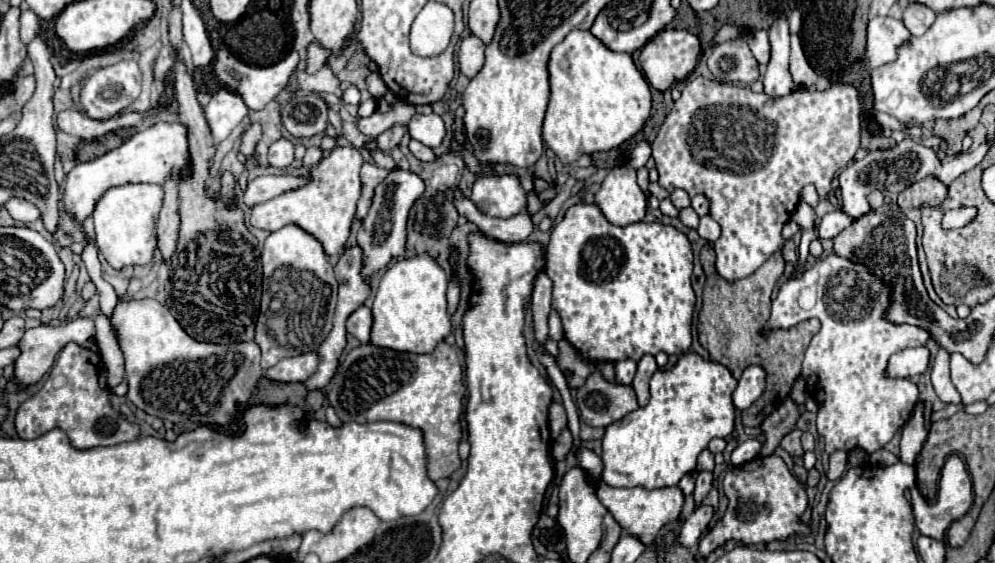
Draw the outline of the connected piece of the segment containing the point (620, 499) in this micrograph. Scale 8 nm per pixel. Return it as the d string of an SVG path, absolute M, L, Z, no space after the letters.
M600 484L596 492L598 492L600 502L618 520L622 530L626 530L632 536L638 536L644 546L650 546L650 542L654 540L654 536L658 534L662 526L678 520L684 506L684 492L678 486L644 490L644 488L614 488L608 484Z

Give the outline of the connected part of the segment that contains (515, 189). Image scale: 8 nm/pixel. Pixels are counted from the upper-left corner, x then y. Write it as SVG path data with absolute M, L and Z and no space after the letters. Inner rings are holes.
M514 172L478 178L472 186L470 200L482 214L496 218L510 218L526 208L526 192L520 176Z

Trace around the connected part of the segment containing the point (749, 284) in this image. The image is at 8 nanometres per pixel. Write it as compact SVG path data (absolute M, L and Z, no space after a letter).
M706 244L700 250L700 262L706 272L706 284L702 294L702 310L698 318L698 340L700 344L710 352L710 360L724 364L730 368L734 378L740 378L746 366L758 364L768 374L768 386L766 392L754 406L742 412L744 426L760 426L762 420L772 414L782 400L790 394L792 384L802 374L802 356L806 350L806 344L810 342L810 336L818 332L820 322L818 320L806 320L800 326L788 328L788 330L768 330L764 334L764 328L768 324L768 300L774 290L774 284L784 272L784 258L780 252L770 256L754 276L748 276L746 280L738 282L726 282L718 278L714 272L714 250L710 244Z

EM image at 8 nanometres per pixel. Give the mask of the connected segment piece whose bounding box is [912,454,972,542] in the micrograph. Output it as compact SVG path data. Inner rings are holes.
M952 454L946 460L940 476L942 477L939 482L943 483L944 491L938 496L938 500L936 502L926 502L916 490L912 490L912 506L914 506L914 518L916 518L916 526L918 526L920 534L928 536L928 538L934 538L938 542L944 542L948 526L954 520L962 518L970 510L970 504L972 504L972 480L970 480L970 474L968 474L968 468L966 468L964 460L958 454Z

